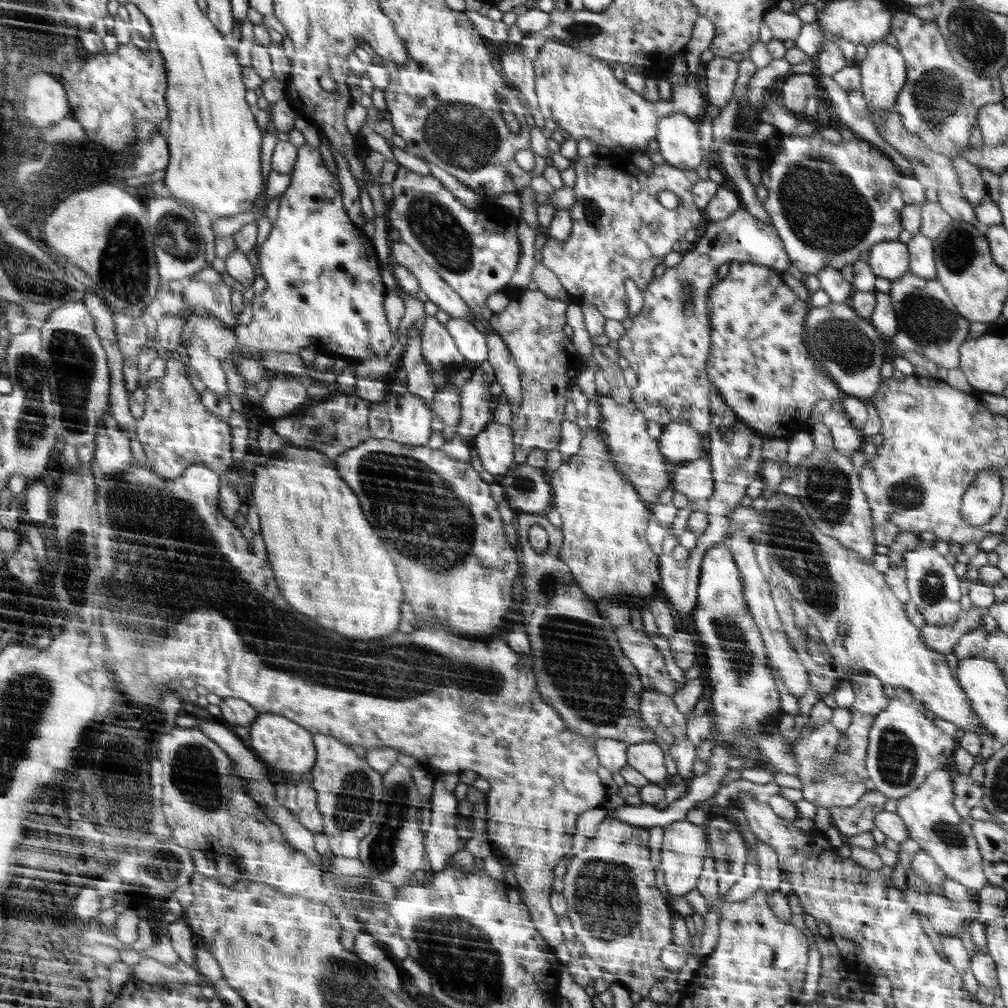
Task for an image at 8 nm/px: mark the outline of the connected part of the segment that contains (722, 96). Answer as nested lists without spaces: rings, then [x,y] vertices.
[[[714,57],[704,64],[705,77],[701,80],[708,103],[723,109],[733,95],[738,75],[738,63],[730,57]]]

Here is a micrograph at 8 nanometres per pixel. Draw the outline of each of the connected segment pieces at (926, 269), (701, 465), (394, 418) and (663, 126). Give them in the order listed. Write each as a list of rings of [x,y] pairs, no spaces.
[[[919,231],[912,235],[907,243],[909,250],[909,271],[922,278],[937,278],[935,265],[934,242]]]
[[[697,458],[675,466],[676,491],[685,494],[689,500],[703,503],[712,496],[714,481],[709,460]]]
[[[394,389],[384,404],[391,422],[389,438],[412,446],[422,446],[429,441],[432,412],[420,395]]]
[[[673,113],[658,122],[658,151],[668,165],[694,170],[702,162],[698,128],[687,115]]]

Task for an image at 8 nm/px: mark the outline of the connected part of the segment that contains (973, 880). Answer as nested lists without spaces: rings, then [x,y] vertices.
[[[944,768],[931,773],[914,792],[897,799],[896,812],[907,826],[909,839],[936,861],[947,878],[979,892],[988,881],[979,844],[972,834],[971,820],[960,818],[952,800],[955,800],[955,788],[952,788],[952,776]]]

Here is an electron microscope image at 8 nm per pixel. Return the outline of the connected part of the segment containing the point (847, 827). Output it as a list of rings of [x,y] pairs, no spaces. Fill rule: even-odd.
[[[876,789],[867,790],[852,806],[828,808],[831,824],[839,830],[844,839],[874,830],[876,828],[876,825],[872,824],[874,817],[884,810],[884,804],[888,800],[887,796]]]

